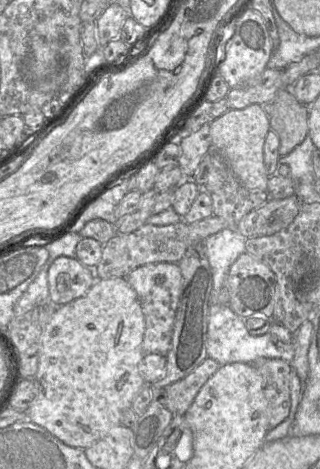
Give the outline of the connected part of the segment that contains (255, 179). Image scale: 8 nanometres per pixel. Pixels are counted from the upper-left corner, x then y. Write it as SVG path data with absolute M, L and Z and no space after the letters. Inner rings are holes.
M251 104L243 109L228 109L210 124L212 148L228 162L239 182L248 189L267 191L269 176L264 165L264 141L270 130L270 119L262 105Z

